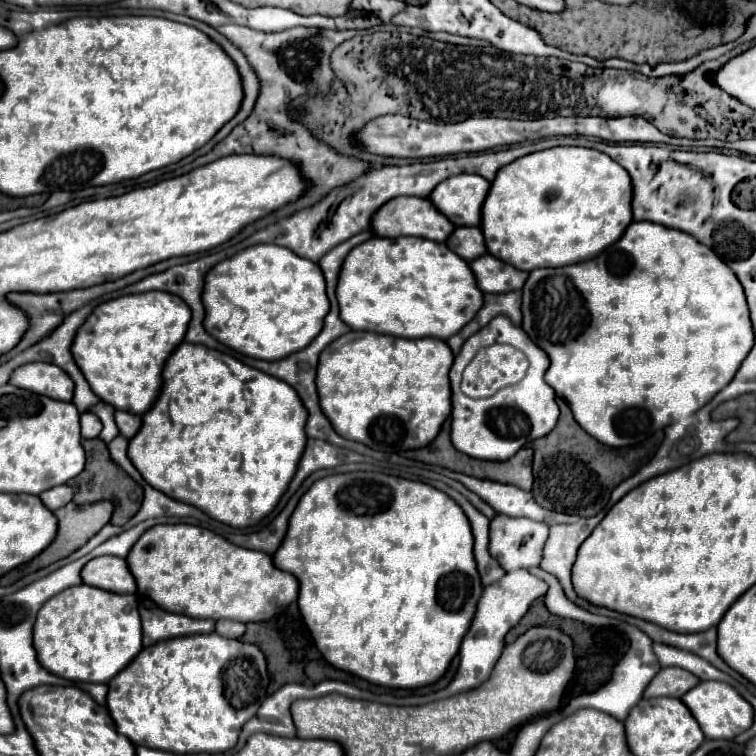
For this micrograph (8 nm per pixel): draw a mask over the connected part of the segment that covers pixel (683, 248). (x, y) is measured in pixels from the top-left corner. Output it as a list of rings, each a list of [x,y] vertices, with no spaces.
[[[633,221],[621,239],[607,247],[603,253],[597,257],[567,265],[567,267],[557,267],[557,269],[533,269],[523,285],[523,303],[521,303],[521,313],[523,313],[523,323],[521,329],[535,341],[547,355],[549,355],[549,369],[545,373],[547,385],[551,385],[557,393],[557,397],[565,399],[567,405],[573,411],[575,421],[599,443],[609,445],[609,447],[631,447],[637,445],[645,439],[649,439],[657,429],[663,429],[669,425],[673,419],[681,415],[695,413],[701,409],[731,377],[735,375],[735,369],[739,367],[739,361],[747,357],[751,345],[753,345],[753,333],[751,333],[751,319],[747,317],[747,301],[743,297],[743,287],[739,285],[739,279],[711,249],[705,245],[699,245],[691,235],[663,227],[659,223],[647,223],[647,221]]]

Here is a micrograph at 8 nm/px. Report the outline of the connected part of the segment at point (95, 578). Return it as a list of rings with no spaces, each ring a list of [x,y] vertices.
[[[95,557],[83,571],[81,579],[85,585],[99,587],[111,593],[135,593],[135,579],[121,557]]]

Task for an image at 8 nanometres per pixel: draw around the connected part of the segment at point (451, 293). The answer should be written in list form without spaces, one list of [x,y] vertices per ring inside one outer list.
[[[373,237],[371,241],[357,245],[341,265],[335,293],[339,301],[339,317],[351,329],[391,333],[411,339],[429,335],[437,339],[451,337],[451,333],[457,333],[467,321],[471,321],[471,317],[475,317],[483,299],[475,275],[469,271],[469,263],[451,253],[445,243],[433,243],[421,237]]]

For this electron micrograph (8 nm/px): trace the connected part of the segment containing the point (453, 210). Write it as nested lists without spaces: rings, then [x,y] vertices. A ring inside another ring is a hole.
[[[455,175],[447,181],[441,181],[429,195],[429,201],[453,223],[477,227],[481,223],[481,205],[487,197],[489,185],[479,175]],[[451,217],[462,217],[462,221],[453,221]]]

